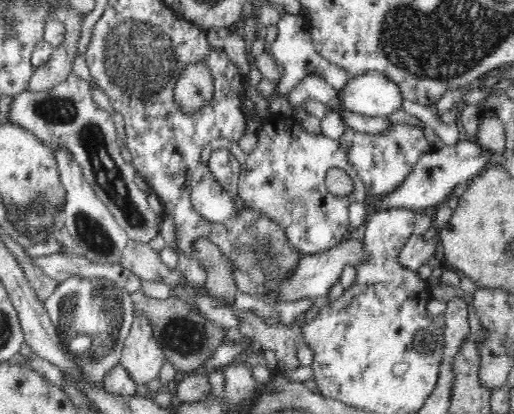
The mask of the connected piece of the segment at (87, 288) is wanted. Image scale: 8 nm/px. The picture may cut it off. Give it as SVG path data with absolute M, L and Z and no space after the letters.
M72 273L58 281L54 293L44 301L62 344L78 355L88 381L103 382L108 370L119 364L126 336L133 320L133 301L122 301L122 286L108 279Z

